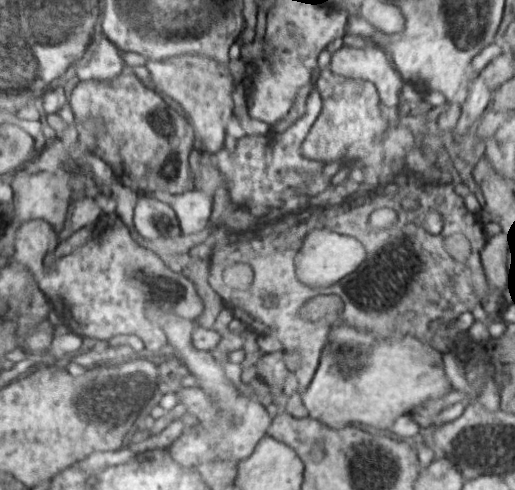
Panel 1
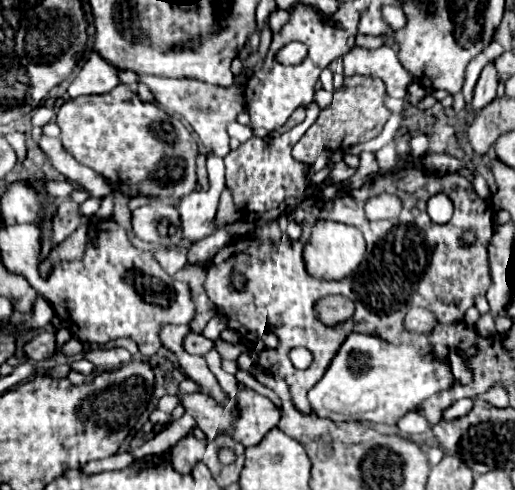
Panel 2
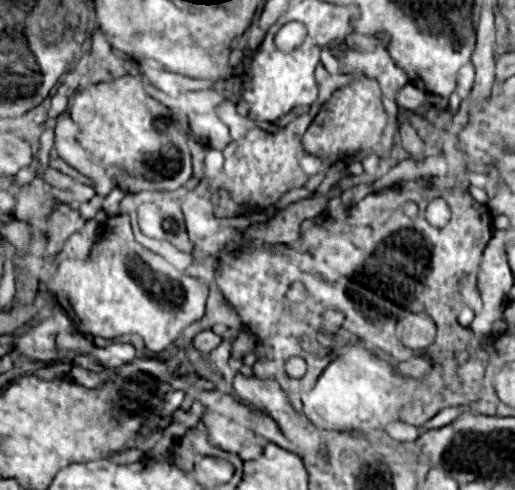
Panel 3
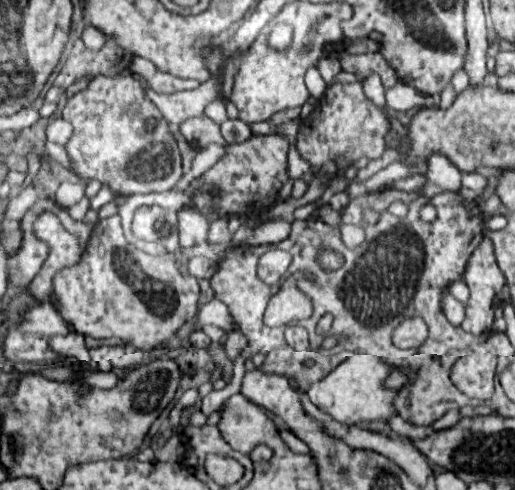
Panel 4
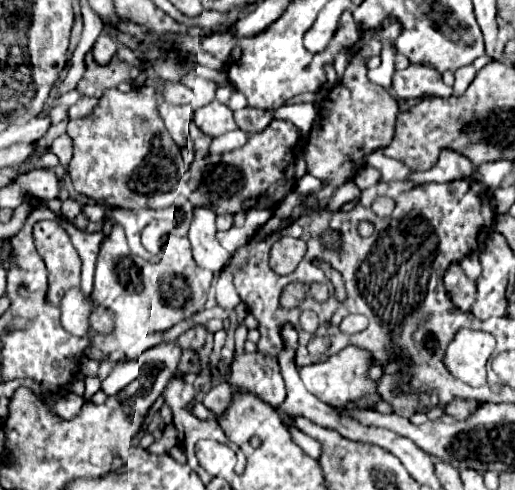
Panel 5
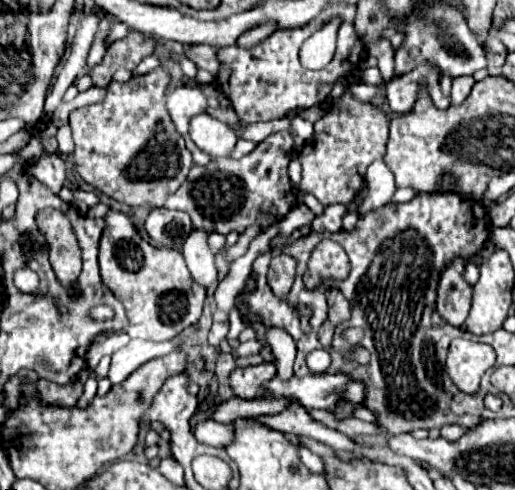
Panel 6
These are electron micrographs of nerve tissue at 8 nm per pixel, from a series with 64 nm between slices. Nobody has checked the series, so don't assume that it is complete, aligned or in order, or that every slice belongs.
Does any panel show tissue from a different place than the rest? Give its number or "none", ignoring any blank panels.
none

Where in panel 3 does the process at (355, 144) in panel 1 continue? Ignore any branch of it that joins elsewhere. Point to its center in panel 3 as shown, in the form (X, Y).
(352, 123)

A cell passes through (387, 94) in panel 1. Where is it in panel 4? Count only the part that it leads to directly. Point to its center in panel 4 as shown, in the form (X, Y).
(363, 65)

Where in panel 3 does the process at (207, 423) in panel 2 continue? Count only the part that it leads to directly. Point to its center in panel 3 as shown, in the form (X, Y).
(227, 422)

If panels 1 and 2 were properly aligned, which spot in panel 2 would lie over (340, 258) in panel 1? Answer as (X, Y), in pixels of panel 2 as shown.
(343, 251)

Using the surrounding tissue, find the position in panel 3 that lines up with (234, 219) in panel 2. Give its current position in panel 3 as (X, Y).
(237, 212)

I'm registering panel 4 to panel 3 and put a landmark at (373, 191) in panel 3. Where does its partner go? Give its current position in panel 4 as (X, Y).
(364, 191)

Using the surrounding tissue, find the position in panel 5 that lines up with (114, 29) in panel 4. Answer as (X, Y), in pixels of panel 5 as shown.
(120, 42)

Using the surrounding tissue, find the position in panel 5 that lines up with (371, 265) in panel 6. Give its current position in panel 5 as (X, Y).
(374, 252)

